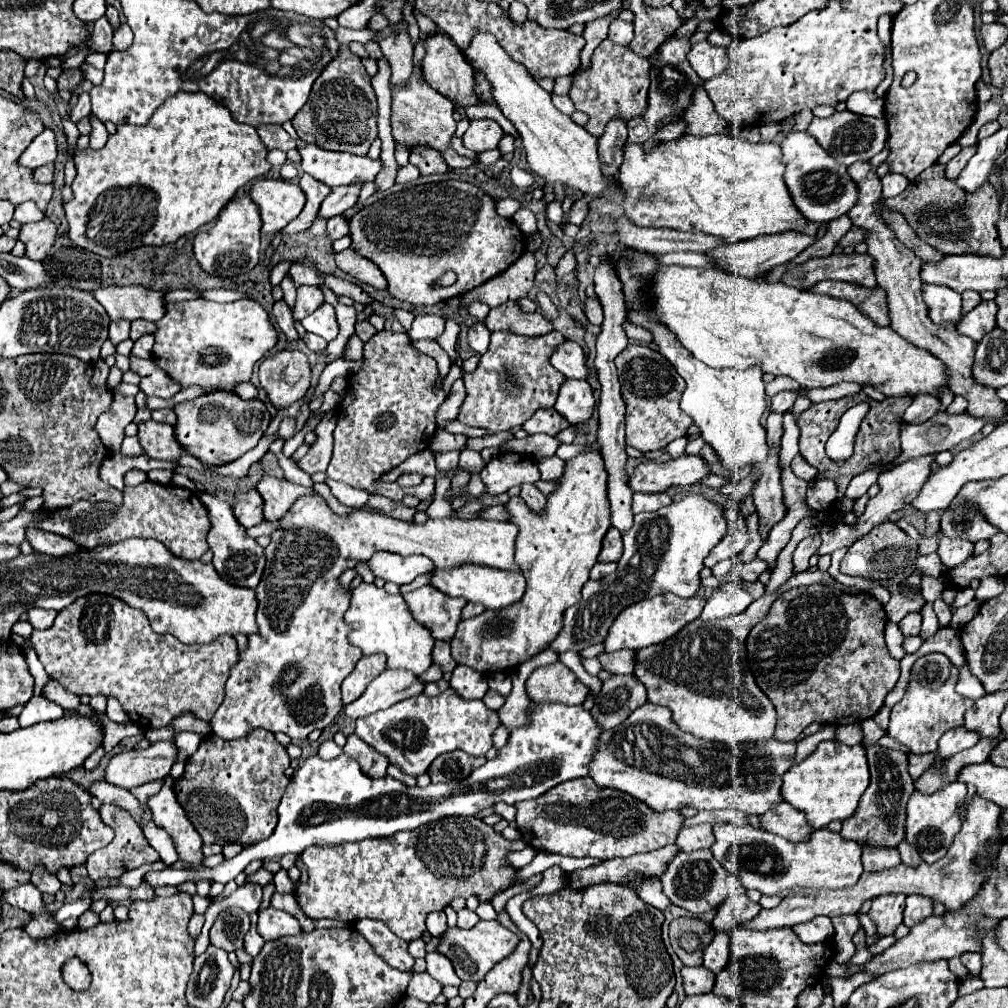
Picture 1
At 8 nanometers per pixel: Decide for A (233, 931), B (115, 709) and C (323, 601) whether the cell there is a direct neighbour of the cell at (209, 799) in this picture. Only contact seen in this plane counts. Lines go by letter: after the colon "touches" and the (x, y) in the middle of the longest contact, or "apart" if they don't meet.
A: apart
B: apart
C: touches (243, 736)

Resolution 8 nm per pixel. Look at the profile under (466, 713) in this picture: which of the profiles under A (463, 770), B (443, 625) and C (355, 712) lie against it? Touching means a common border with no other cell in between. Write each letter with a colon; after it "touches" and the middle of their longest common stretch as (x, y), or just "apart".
A: touches (452, 751)
B: apart
C: touches (390, 705)

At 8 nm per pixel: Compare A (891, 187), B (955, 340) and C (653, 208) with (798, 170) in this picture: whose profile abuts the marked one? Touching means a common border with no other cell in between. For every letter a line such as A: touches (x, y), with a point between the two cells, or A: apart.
A: apart
B: touches (856, 186)
C: touches (790, 193)

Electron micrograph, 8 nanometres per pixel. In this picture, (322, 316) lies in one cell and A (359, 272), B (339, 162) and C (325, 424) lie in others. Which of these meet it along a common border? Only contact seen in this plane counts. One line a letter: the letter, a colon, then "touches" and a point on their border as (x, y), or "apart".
A: apart
B: apart
C: apart

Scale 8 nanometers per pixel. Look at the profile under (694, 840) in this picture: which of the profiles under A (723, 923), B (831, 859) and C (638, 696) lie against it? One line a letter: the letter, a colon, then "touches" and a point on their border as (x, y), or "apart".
A: apart
B: touches (713, 836)
C: apart

